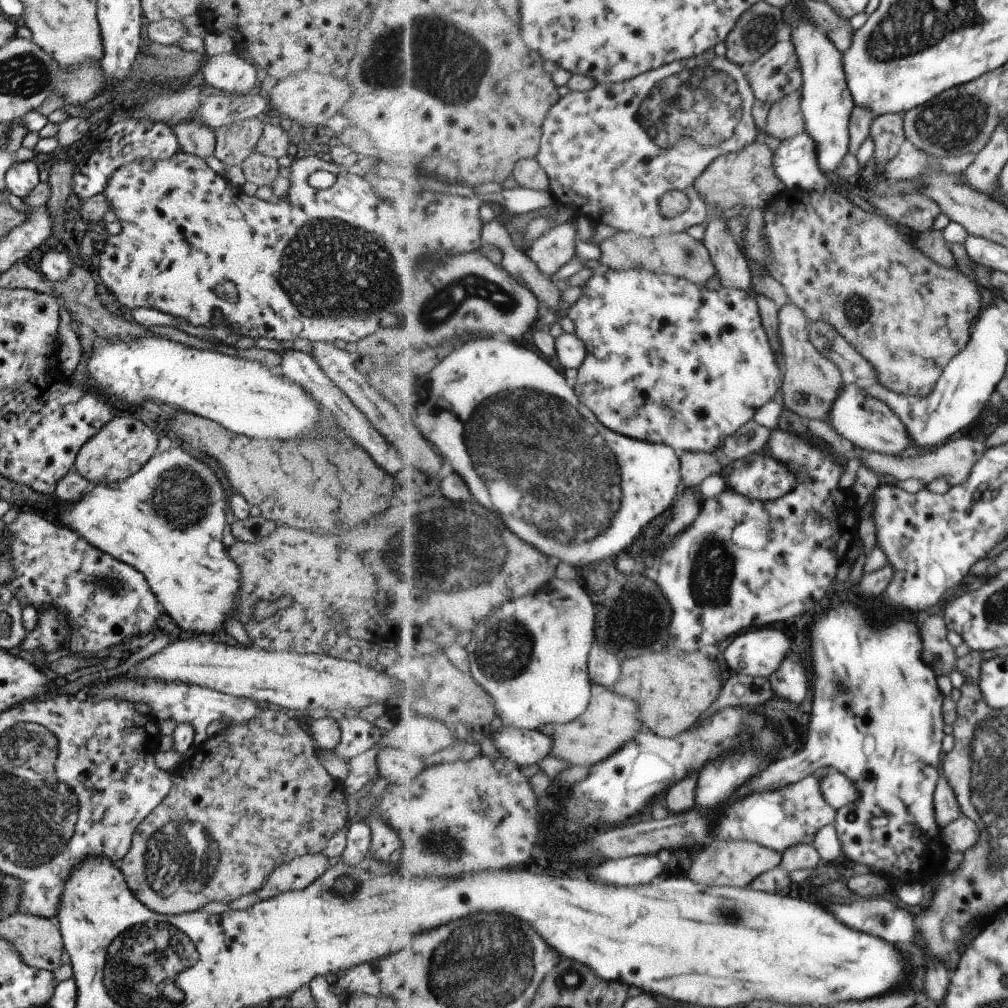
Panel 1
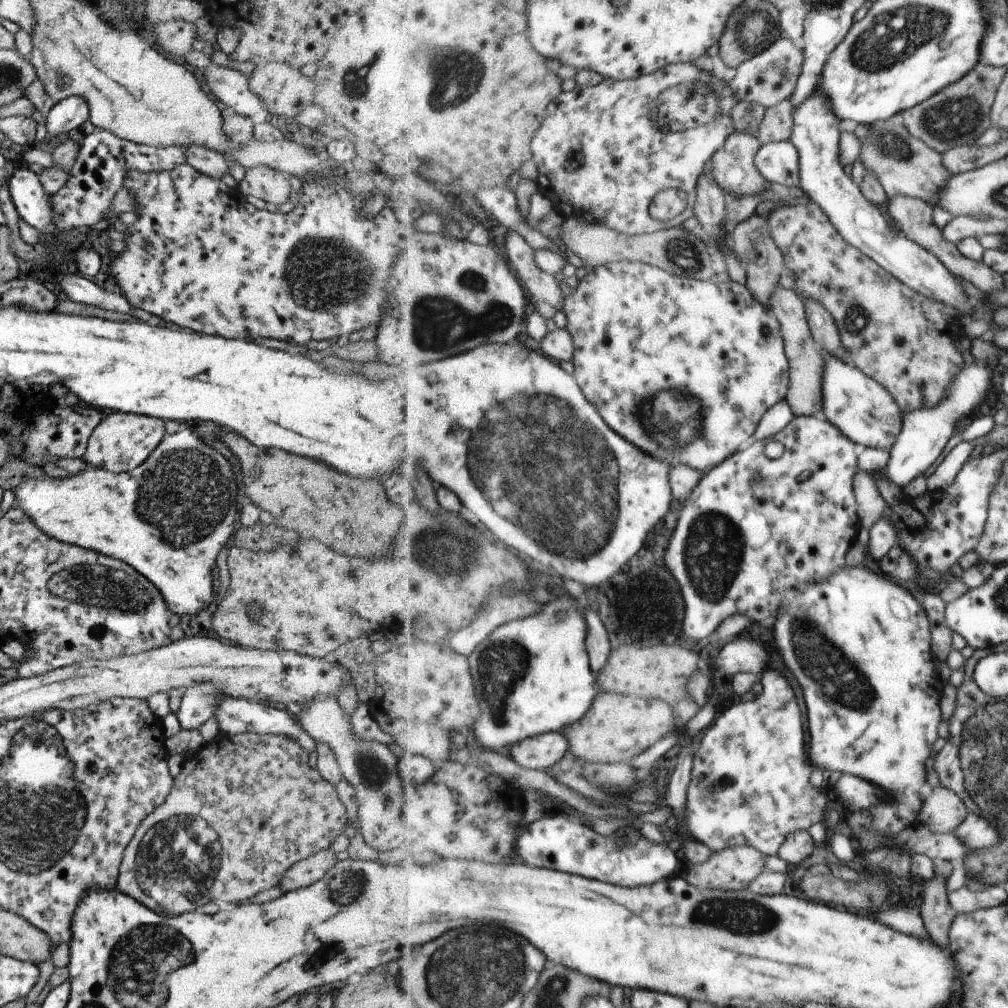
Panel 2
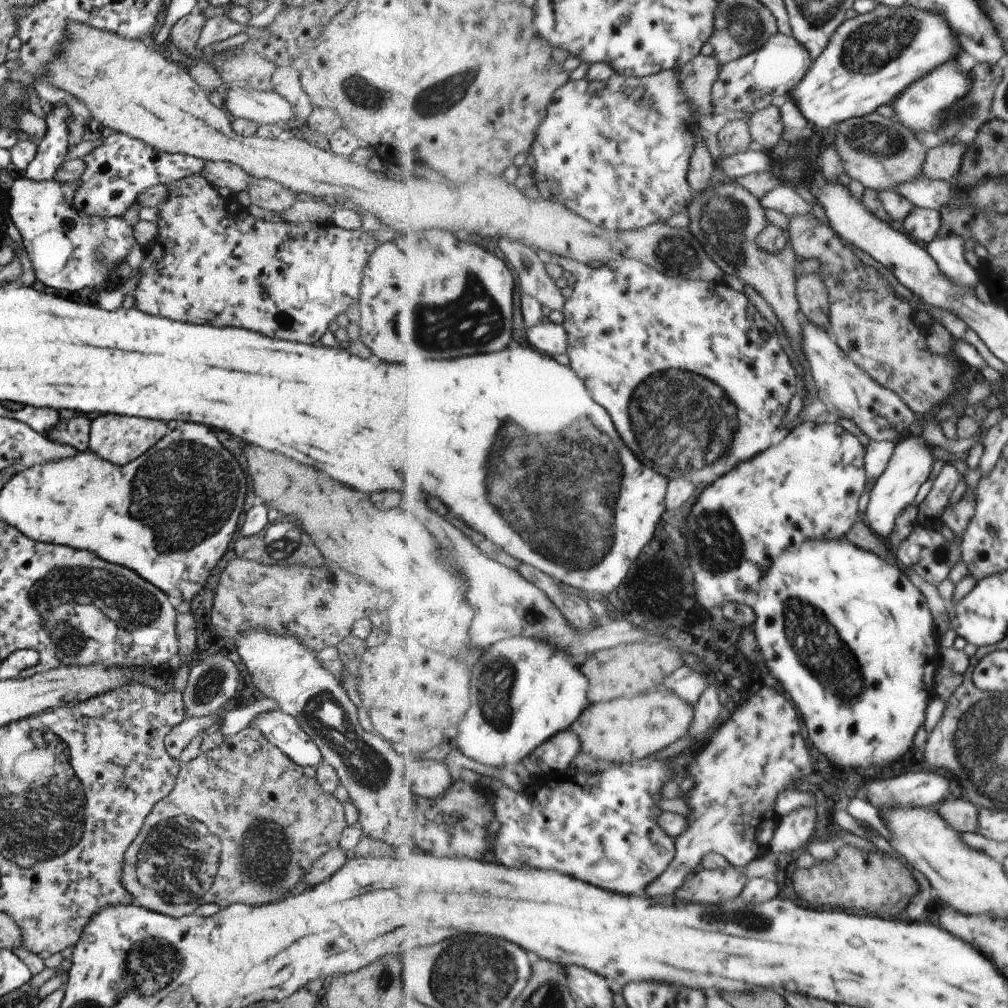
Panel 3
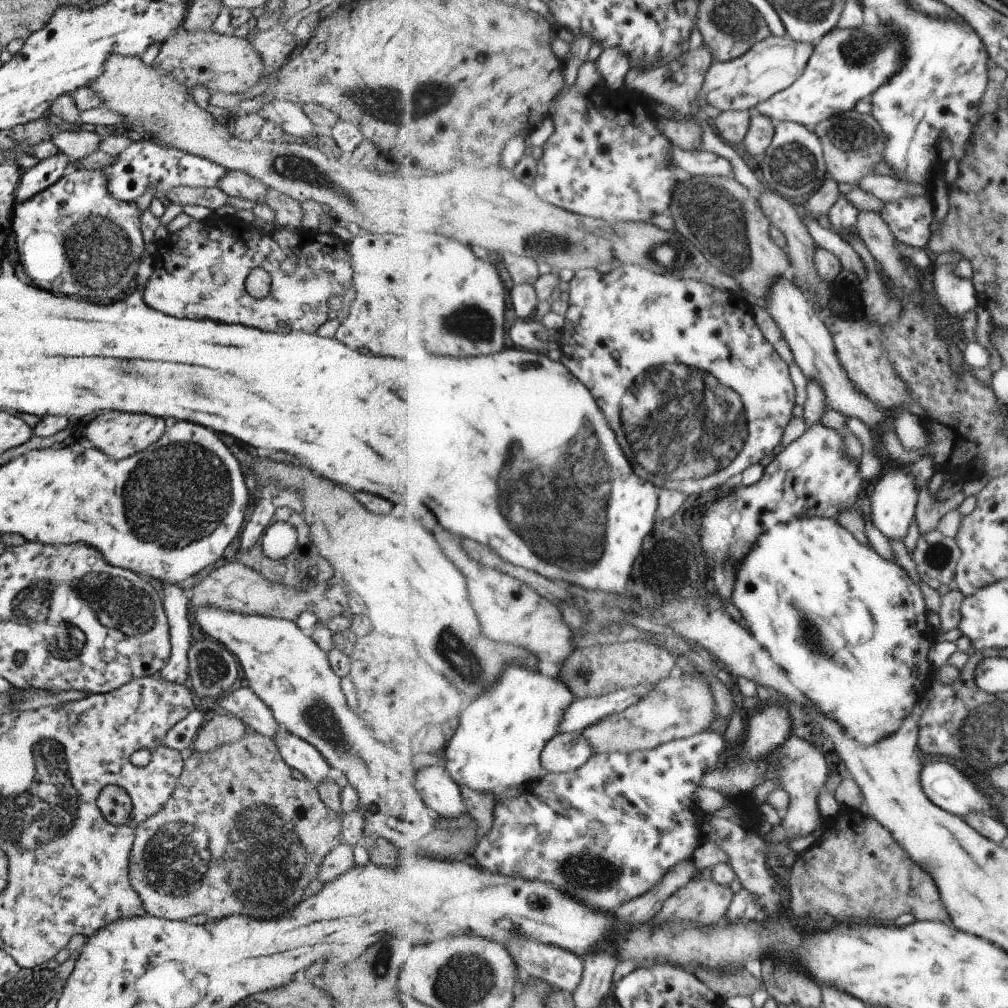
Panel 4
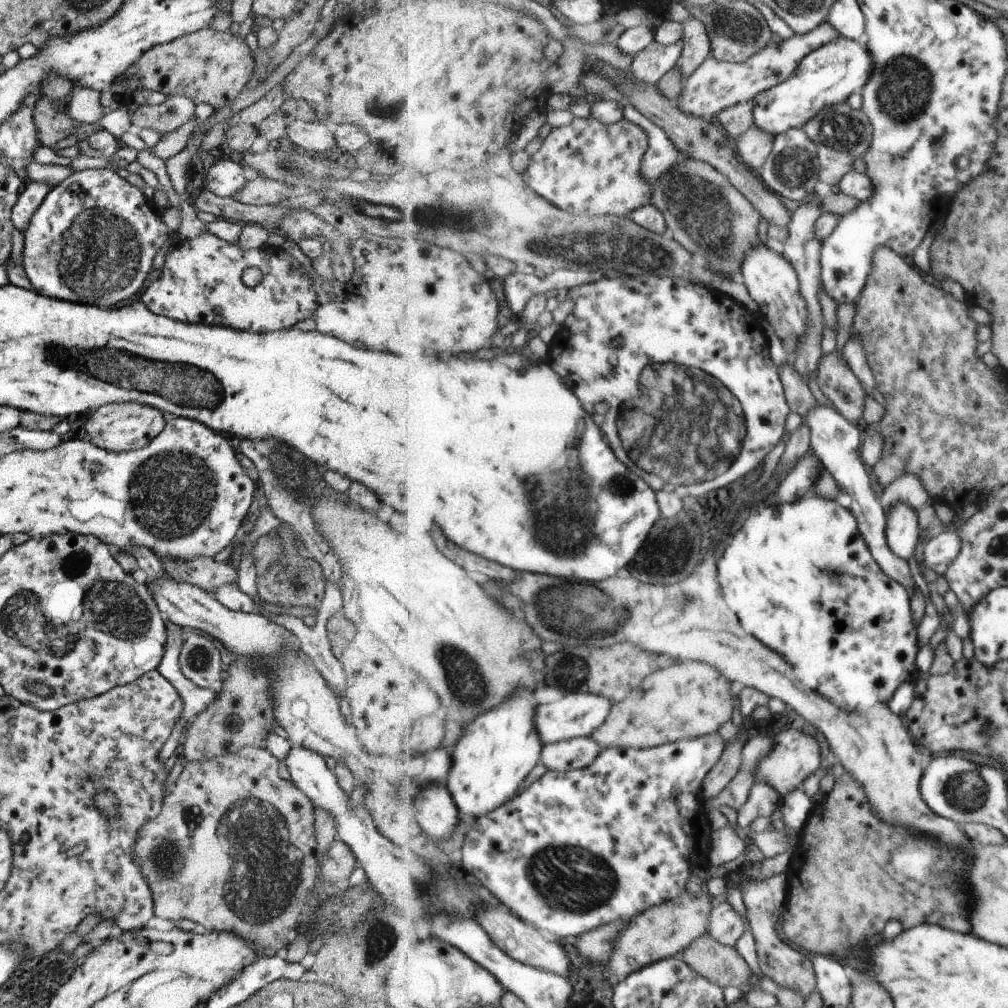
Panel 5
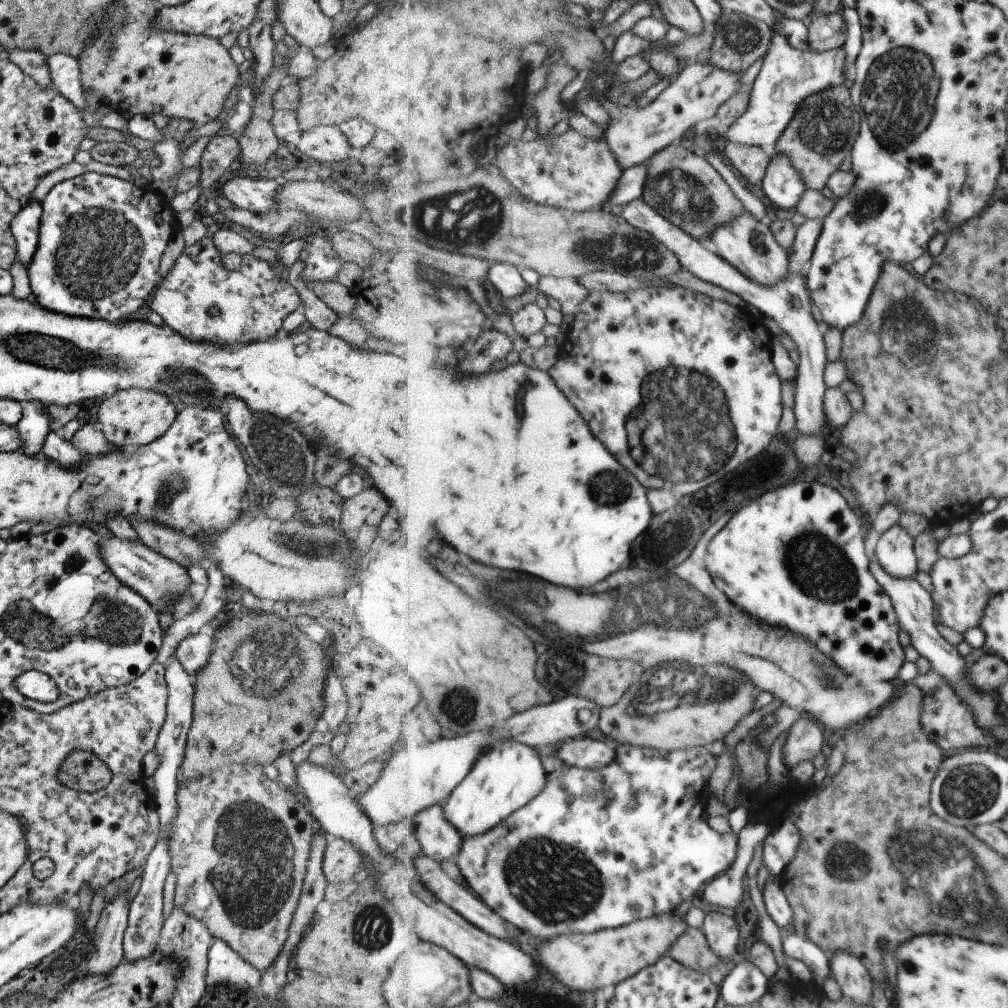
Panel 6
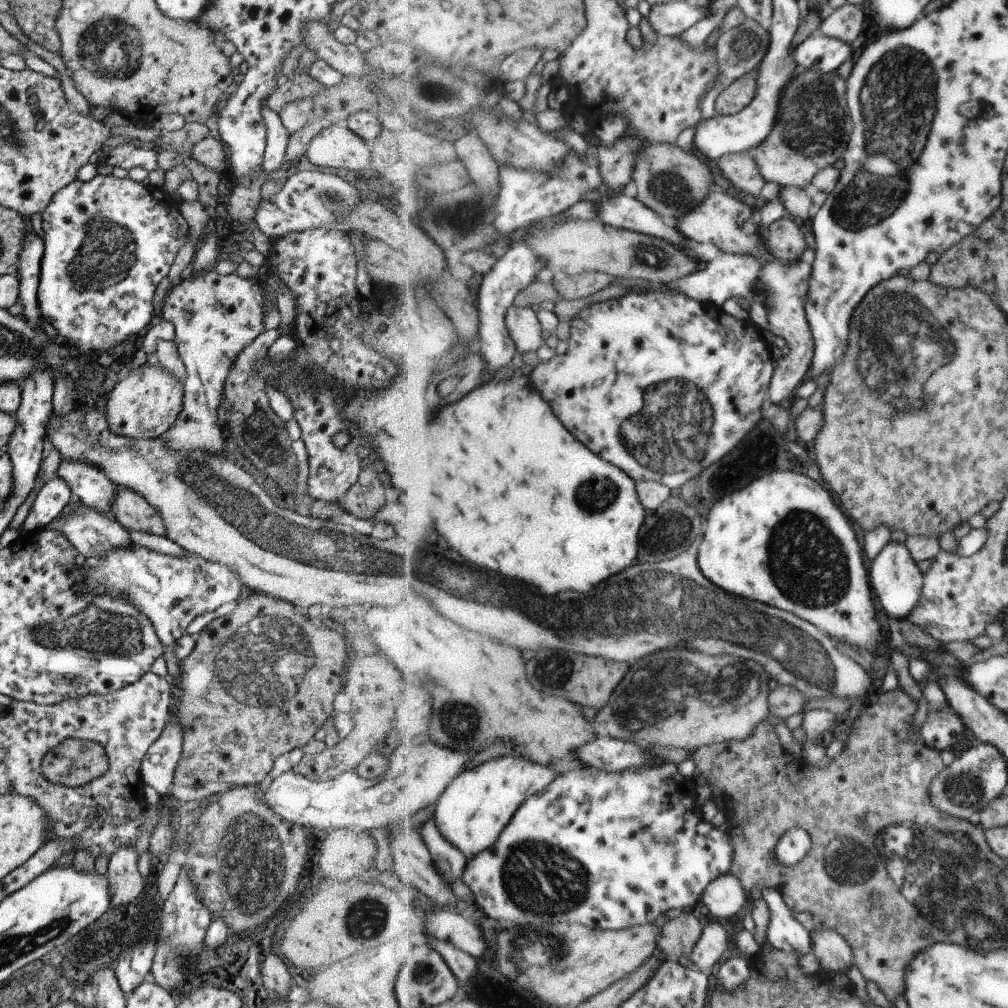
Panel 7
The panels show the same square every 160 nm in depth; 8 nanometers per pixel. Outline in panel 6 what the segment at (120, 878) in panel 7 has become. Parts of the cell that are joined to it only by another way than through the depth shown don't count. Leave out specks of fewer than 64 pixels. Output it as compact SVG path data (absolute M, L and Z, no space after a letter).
M126 892L105 903L92 936L93 950L85 968L89 974L105 974L123 959L122 936L128 919Z

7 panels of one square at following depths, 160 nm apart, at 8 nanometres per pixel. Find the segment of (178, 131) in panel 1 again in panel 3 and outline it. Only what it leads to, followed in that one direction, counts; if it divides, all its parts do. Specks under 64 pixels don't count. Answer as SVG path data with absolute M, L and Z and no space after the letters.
M203 161L201 175L213 188L228 188L231 197L239 191L246 191L249 180L242 168L227 161Z

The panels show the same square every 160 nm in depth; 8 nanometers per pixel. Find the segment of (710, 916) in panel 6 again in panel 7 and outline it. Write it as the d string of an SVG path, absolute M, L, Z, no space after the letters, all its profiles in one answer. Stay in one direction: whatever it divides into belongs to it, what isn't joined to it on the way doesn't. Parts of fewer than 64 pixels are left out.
M721 922L705 924L702 938L695 945L694 951L689 955L693 964L704 973L710 972L711 968L721 962L723 954L729 948L729 932Z

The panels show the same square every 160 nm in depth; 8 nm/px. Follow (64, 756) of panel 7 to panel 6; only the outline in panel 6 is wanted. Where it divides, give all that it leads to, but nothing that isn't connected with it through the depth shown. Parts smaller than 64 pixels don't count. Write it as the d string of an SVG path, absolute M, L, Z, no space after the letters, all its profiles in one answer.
M77 749L65 757L56 777L67 788L92 793L105 788L111 775L107 765L94 754Z

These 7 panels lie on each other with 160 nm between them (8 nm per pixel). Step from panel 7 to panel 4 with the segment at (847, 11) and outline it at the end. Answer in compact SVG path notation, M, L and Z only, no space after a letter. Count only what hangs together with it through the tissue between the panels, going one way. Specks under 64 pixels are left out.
M788 34L771 35L754 44L749 52L738 59L724 63L714 60L707 73L700 102L708 103L720 111L753 112L759 104L789 88L803 76L814 54L814 47L814 44L793 40Z

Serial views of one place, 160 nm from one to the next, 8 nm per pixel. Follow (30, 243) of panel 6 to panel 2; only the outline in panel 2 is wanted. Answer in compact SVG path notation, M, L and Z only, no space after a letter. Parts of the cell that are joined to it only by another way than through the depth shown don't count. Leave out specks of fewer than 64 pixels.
M70 96L56 101L49 111L44 127L47 137L55 138L69 130L85 128L88 120L88 106L82 96Z

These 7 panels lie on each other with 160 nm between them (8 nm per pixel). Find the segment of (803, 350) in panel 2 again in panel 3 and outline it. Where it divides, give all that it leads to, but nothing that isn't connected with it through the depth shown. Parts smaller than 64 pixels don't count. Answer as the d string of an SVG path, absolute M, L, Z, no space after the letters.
M729 182L715 185L702 193L695 194L687 208L691 222L689 230L707 247L709 256L727 274L750 284L771 304L790 342L797 347L804 339L802 308L796 291L795 267L799 263L796 254L778 254L761 250L757 246L757 235L769 224L761 200L743 185Z

